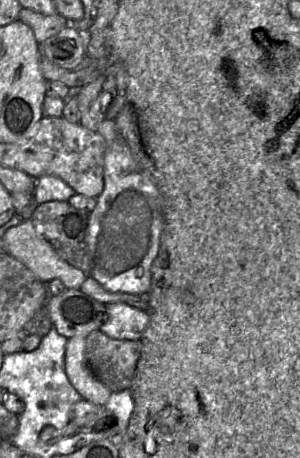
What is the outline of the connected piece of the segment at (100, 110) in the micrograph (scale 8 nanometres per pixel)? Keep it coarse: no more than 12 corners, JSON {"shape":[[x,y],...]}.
{"shape":[[103,77],[77,94],[80,125],[97,131],[112,94]]}

